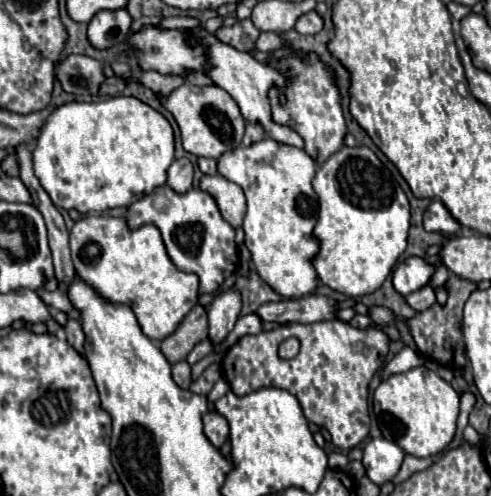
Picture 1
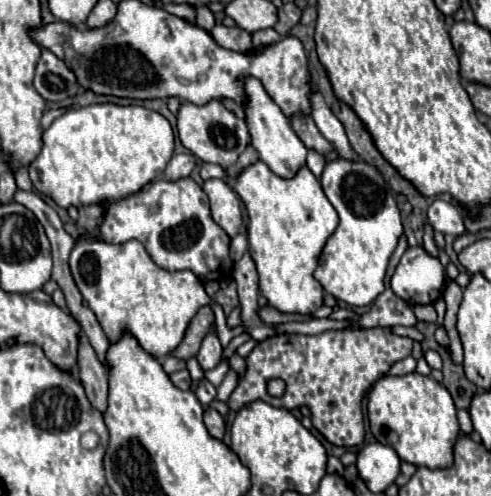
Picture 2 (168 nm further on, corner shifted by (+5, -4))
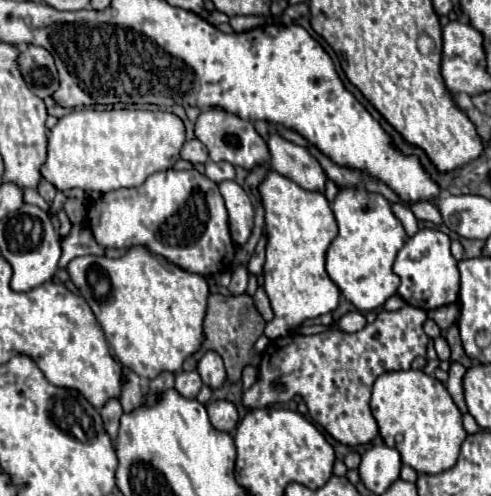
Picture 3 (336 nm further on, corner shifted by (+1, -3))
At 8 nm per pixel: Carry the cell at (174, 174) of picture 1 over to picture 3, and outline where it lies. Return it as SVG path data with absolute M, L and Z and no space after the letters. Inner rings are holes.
M193 139L193 141L187 141L185 145L183 145L183 149L181 149L181 159L185 159L185 161L189 161L189 163L193 163L193 165L197 165L197 163L205 163L207 159L205 159L205 147L197 141L197 139Z

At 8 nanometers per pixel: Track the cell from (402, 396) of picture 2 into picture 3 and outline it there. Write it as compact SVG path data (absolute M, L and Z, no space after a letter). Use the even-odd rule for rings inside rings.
M391 371L377 377L373 385L371 411L385 445L401 453L401 461L417 473L437 475L457 463L459 449L467 437L461 413L441 381L423 371Z

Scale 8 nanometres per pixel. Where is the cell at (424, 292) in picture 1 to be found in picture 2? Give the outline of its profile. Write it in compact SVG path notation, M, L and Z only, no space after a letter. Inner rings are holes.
M427 304L427 306L415 306L413 310L415 310L415 316L417 316L419 320L437 322L437 312L435 312L435 308L433 308L431 304Z

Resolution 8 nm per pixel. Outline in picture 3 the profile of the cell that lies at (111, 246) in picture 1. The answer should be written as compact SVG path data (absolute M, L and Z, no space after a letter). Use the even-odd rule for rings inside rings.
M135 245L117 259L75 257L67 271L95 313L117 359L139 377L153 379L161 371L179 373L183 361L199 349L209 297L209 283L203 275L167 263L145 245Z

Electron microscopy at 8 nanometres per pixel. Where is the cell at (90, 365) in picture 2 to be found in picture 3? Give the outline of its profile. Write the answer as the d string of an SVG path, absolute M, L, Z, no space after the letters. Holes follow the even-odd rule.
M115 397L109 399L109 401L99 409L99 413L101 413L103 421L105 421L107 433L111 435L111 439L115 439L115 437L117 437L117 429L119 429L119 417L121 417L121 413L123 413L119 399L115 399Z

